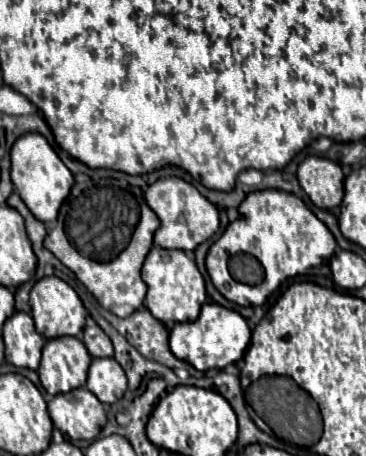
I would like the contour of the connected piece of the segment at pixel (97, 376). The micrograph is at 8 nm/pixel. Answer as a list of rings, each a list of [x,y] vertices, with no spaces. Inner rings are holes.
[[[114,357],[92,359],[86,387],[102,401],[116,403],[126,391],[126,375]]]

